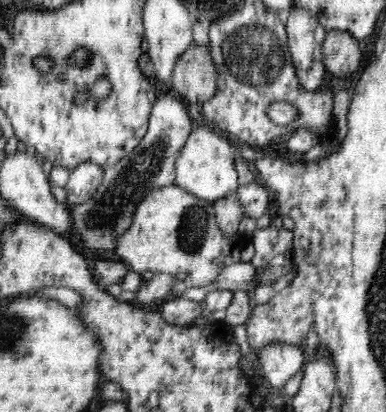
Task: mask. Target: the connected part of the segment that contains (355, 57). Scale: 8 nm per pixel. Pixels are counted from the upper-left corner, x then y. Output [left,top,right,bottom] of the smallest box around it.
[322,30,362,79]

